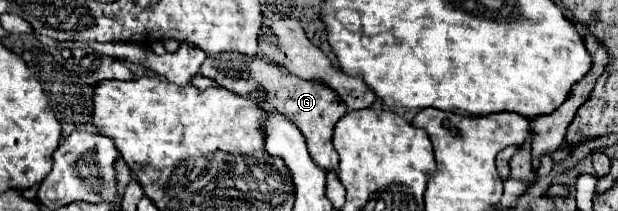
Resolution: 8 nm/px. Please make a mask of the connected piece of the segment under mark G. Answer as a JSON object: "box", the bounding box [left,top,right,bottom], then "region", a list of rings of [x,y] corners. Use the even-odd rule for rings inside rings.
{"box":[200,53,348,171],"region":[[[220,53],[220,55],[210,55],[204,59],[204,63],[200,65],[200,75],[214,79],[220,87],[248,97],[252,89],[264,89],[264,99],[286,119],[290,119],[292,123],[296,123],[296,127],[302,131],[306,143],[308,143],[308,151],[312,155],[312,159],[316,161],[318,167],[322,167],[324,171],[336,169],[338,167],[338,153],[332,145],[332,131],[334,125],[338,123],[338,119],[342,115],[346,115],[348,107],[346,103],[340,99],[340,95],[328,87],[326,83],[320,81],[306,81],[300,79],[292,73],[282,73],[276,65],[268,63],[266,59],[258,59],[258,57],[246,57],[240,53]]]}

